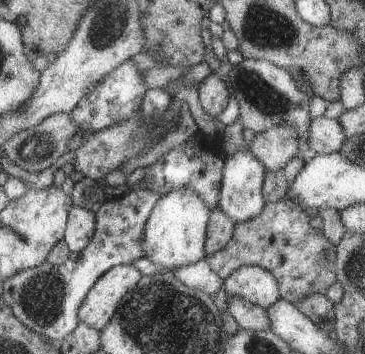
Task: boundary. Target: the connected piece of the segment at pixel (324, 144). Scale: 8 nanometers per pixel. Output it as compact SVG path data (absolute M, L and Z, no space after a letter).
M318 117L309 122L309 149L316 154L338 152L345 144L345 132L339 120Z

